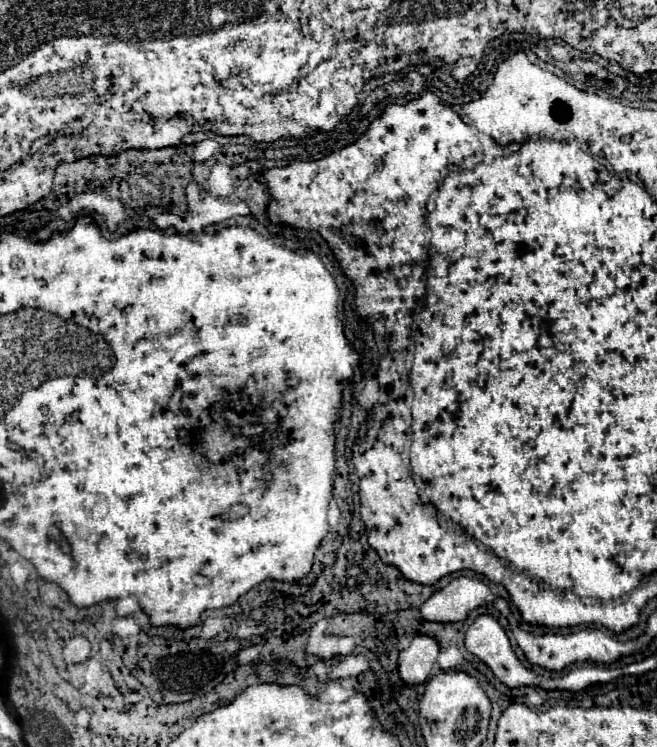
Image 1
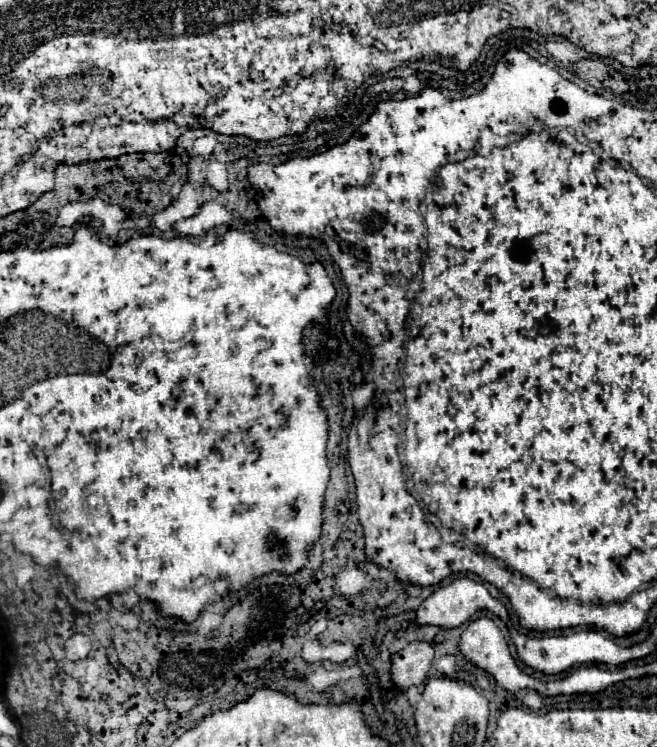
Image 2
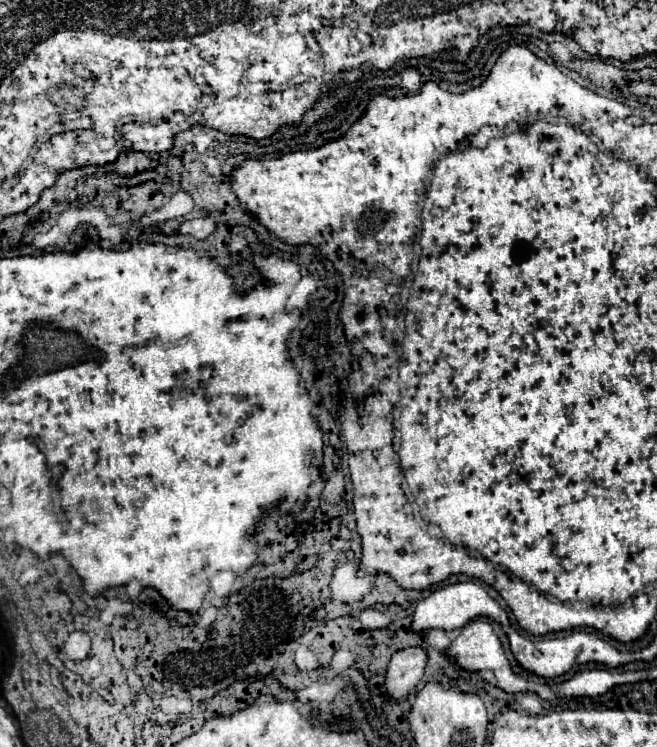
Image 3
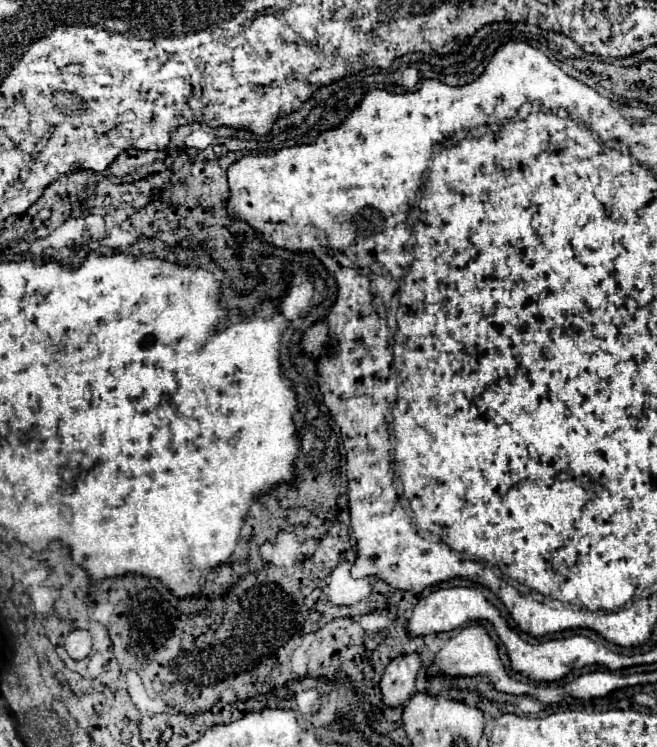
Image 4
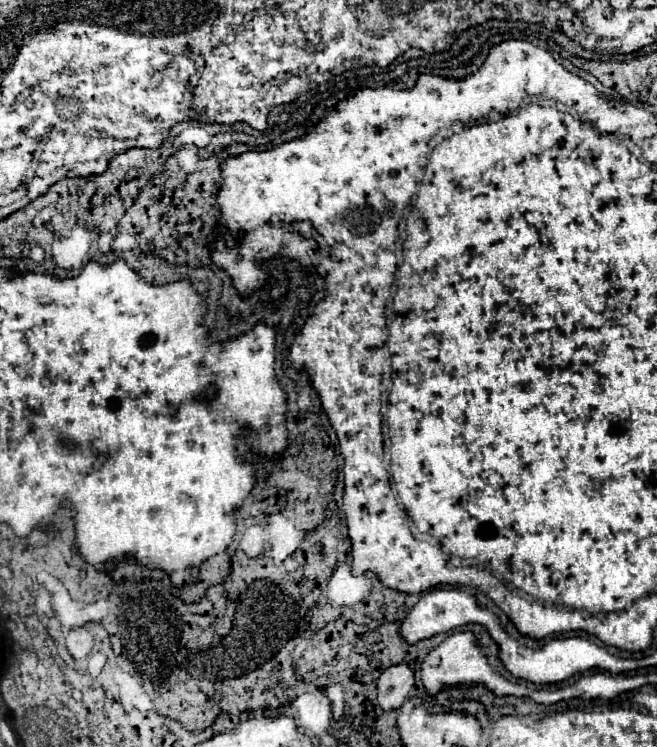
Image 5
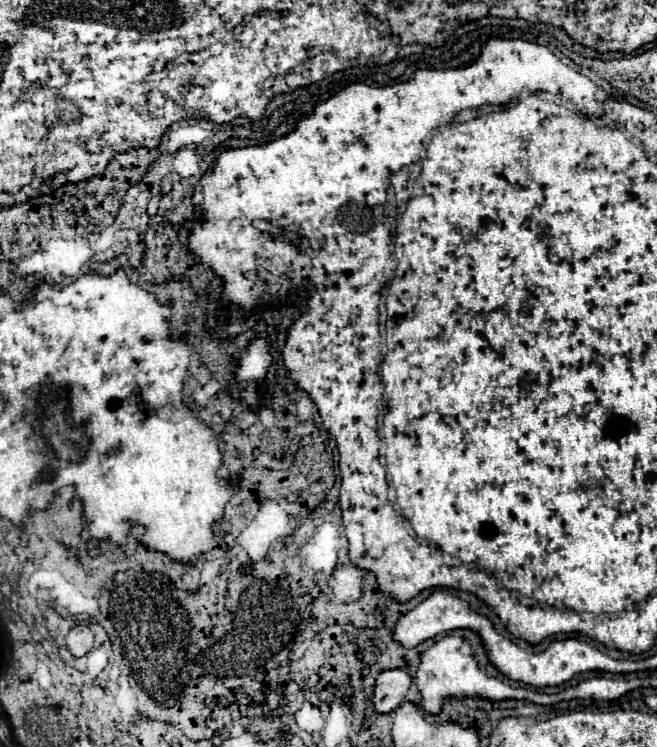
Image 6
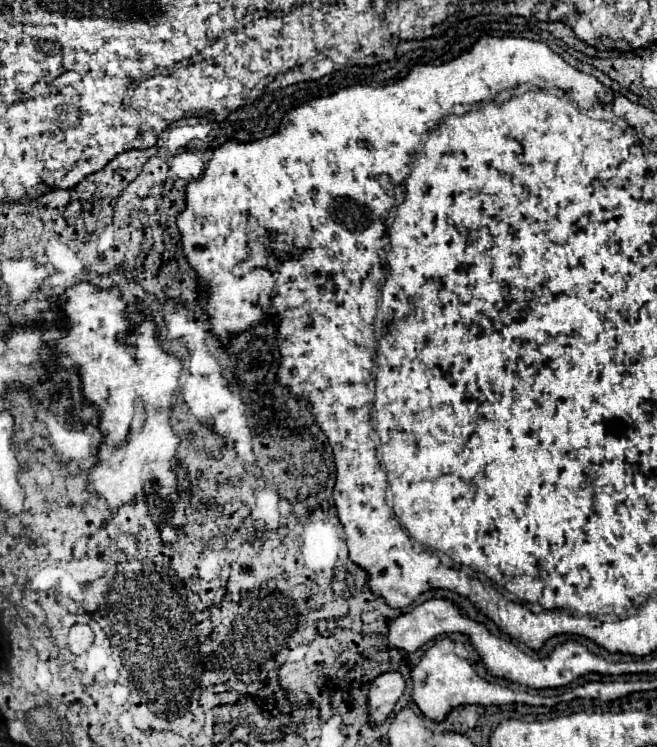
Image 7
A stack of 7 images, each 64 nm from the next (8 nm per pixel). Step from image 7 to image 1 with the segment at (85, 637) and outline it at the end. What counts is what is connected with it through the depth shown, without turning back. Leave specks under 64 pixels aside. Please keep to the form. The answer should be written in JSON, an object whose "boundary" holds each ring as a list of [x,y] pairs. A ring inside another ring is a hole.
{"boundary":[[[74,636],[64,646],[64,660],[66,664],[84,662],[90,656],[90,642],[84,636]]]}

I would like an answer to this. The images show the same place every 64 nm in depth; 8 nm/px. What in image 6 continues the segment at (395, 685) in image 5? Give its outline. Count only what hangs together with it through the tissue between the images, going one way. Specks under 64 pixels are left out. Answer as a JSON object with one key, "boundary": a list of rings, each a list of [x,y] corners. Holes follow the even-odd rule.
{"boundary":[[[400,668],[382,672],[376,678],[374,698],[372,698],[376,712],[378,714],[386,714],[386,712],[396,710],[402,704],[410,684],[412,684],[412,678],[404,670],[400,670]]]}

